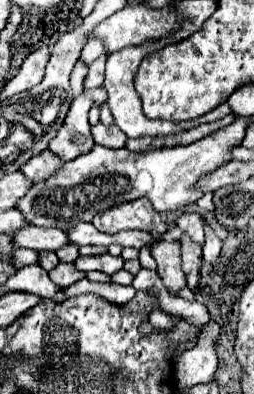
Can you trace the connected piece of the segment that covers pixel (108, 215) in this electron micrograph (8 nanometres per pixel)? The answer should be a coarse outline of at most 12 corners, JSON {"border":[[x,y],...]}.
{"border":[[146,197],[96,213],[98,231],[154,229],[166,233],[162,215]]}

